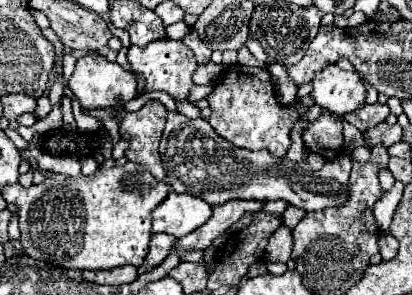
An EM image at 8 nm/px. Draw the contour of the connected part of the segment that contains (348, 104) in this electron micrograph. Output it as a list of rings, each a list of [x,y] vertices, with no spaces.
[[[330,63],[314,75],[310,97],[326,111],[344,115],[364,105],[366,89],[356,71],[344,71]]]

